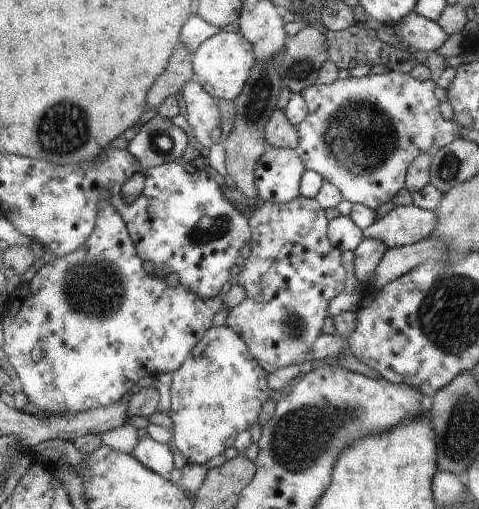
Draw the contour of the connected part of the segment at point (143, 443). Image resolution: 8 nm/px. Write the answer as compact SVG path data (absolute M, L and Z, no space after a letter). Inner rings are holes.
M145 430L139 432L139 442L133 453L147 468L168 479L177 468L173 448L168 443L157 442Z

